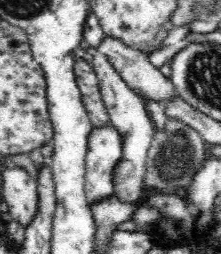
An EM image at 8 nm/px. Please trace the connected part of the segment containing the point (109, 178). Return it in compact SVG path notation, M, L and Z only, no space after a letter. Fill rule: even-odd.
M113 124L94 127L86 152L85 191L90 204L114 195L113 172L121 160L123 141Z

